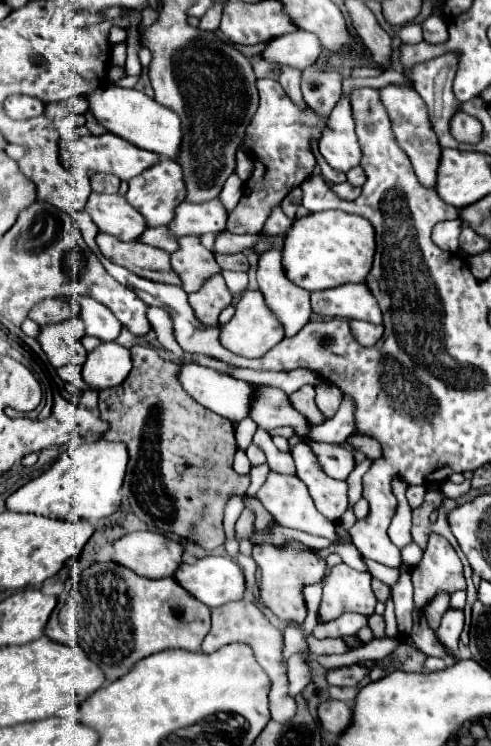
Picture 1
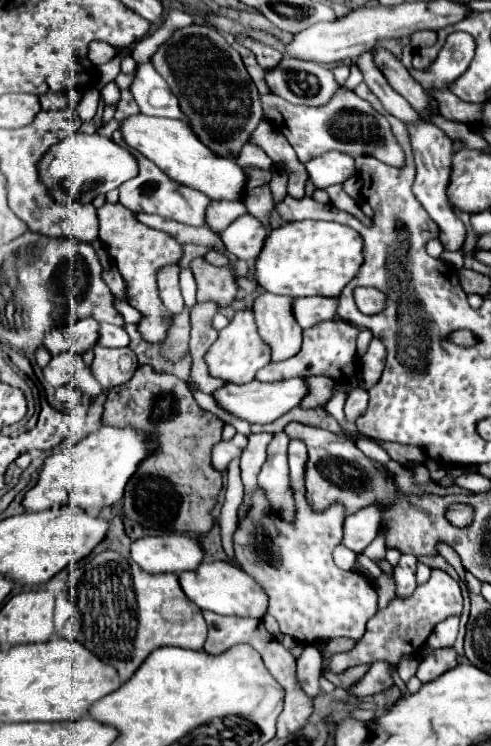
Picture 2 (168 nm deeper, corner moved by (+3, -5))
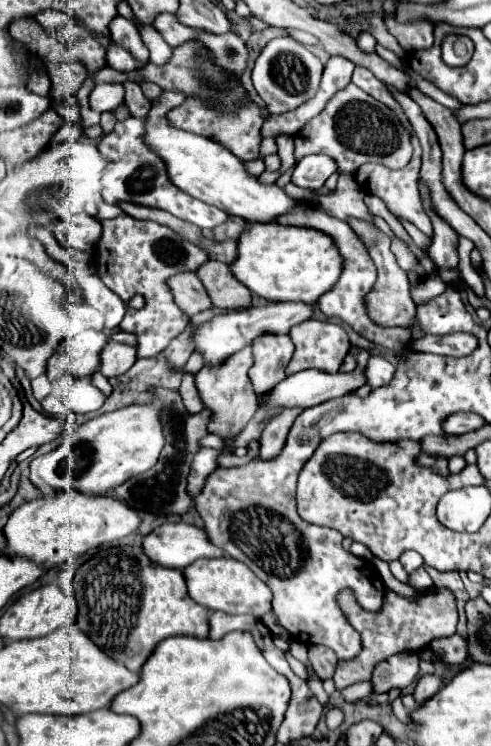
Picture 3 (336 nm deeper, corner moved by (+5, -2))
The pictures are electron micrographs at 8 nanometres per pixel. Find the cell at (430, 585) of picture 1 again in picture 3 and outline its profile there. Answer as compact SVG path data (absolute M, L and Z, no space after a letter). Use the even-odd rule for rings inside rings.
M436 587L428 589L426 595L418 597L418 603L412 603L412 601L396 595L394 591L388 591L384 597L384 605L378 613L364 611L356 603L350 589L340 591L336 601L338 601L342 613L348 615L350 625L362 635L362 645L364 645L362 653L356 659L352 659L348 663L338 663L336 673L332 677L338 691L342 691L358 681L370 681L374 667L390 655L396 655L402 651L420 651L420 649L428 647L430 641L456 633L458 613L456 613L454 597L448 589L436 589Z

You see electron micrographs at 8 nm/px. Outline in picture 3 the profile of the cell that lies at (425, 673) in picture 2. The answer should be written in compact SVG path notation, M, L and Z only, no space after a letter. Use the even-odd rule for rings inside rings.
M424 675L418 683L416 683L416 689L412 693L414 701L416 701L416 707L424 705L424 701L428 701L430 697L434 697L442 687L442 681L438 675Z

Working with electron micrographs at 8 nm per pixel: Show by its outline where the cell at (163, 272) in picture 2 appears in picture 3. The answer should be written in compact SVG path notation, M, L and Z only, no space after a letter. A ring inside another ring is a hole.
M178 273L178 275L168 279L168 285L172 289L176 305L188 317L214 307L210 297L208 297L208 293L206 293L206 289L204 289L204 285L202 285L202 281L198 279L196 273Z

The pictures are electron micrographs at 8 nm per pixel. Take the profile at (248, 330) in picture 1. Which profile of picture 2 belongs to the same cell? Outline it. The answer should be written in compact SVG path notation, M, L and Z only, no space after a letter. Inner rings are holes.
M238 310L230 324L218 332L218 340L210 346L204 360L208 364L208 370L216 378L224 378L226 382L234 384L246 384L254 380L256 370L266 366L270 362L270 348L266 348L266 342L262 336L258 336L258 326L254 324L254 312L252 310Z

